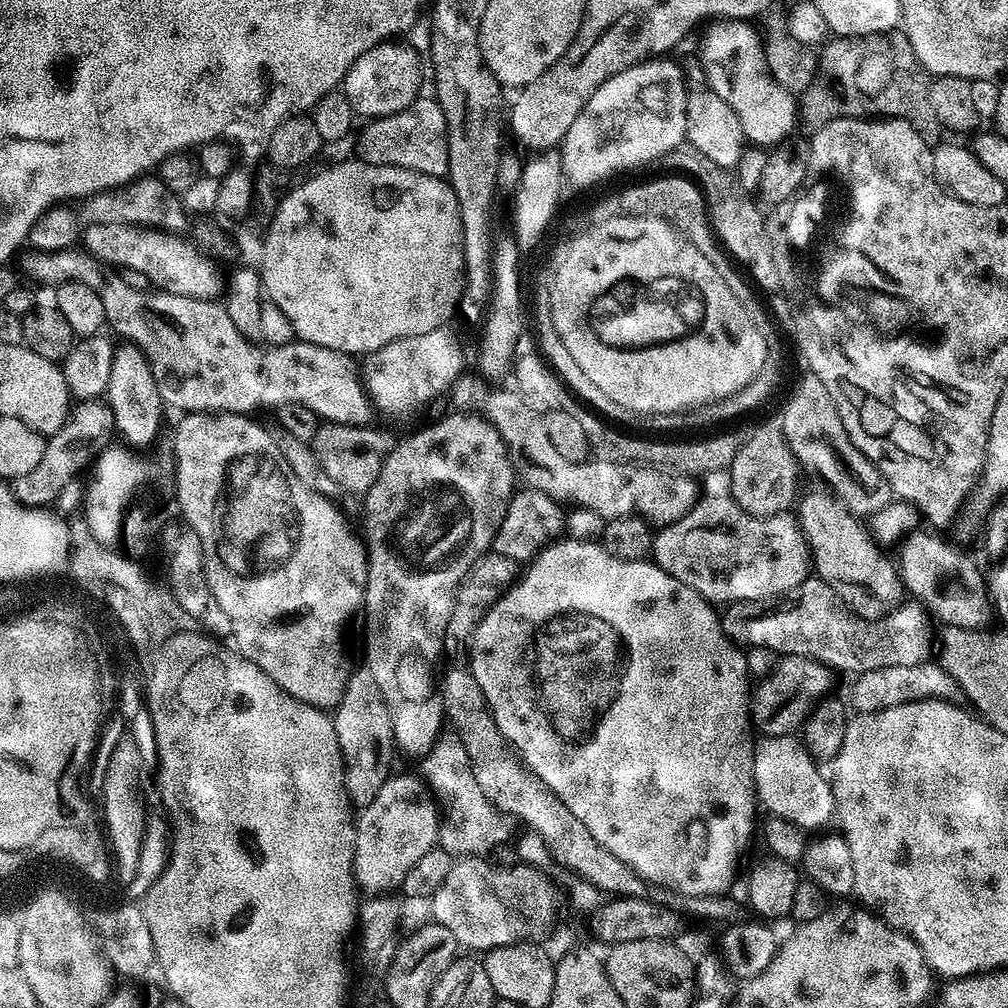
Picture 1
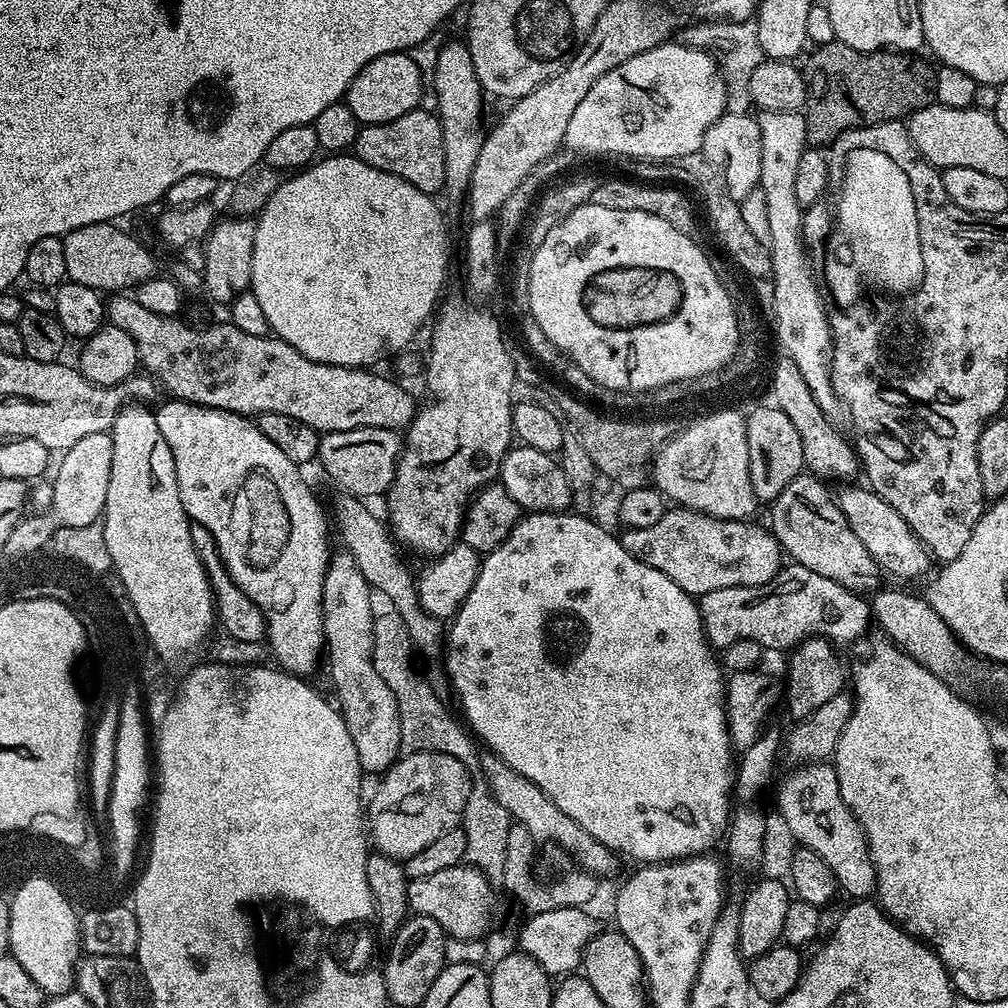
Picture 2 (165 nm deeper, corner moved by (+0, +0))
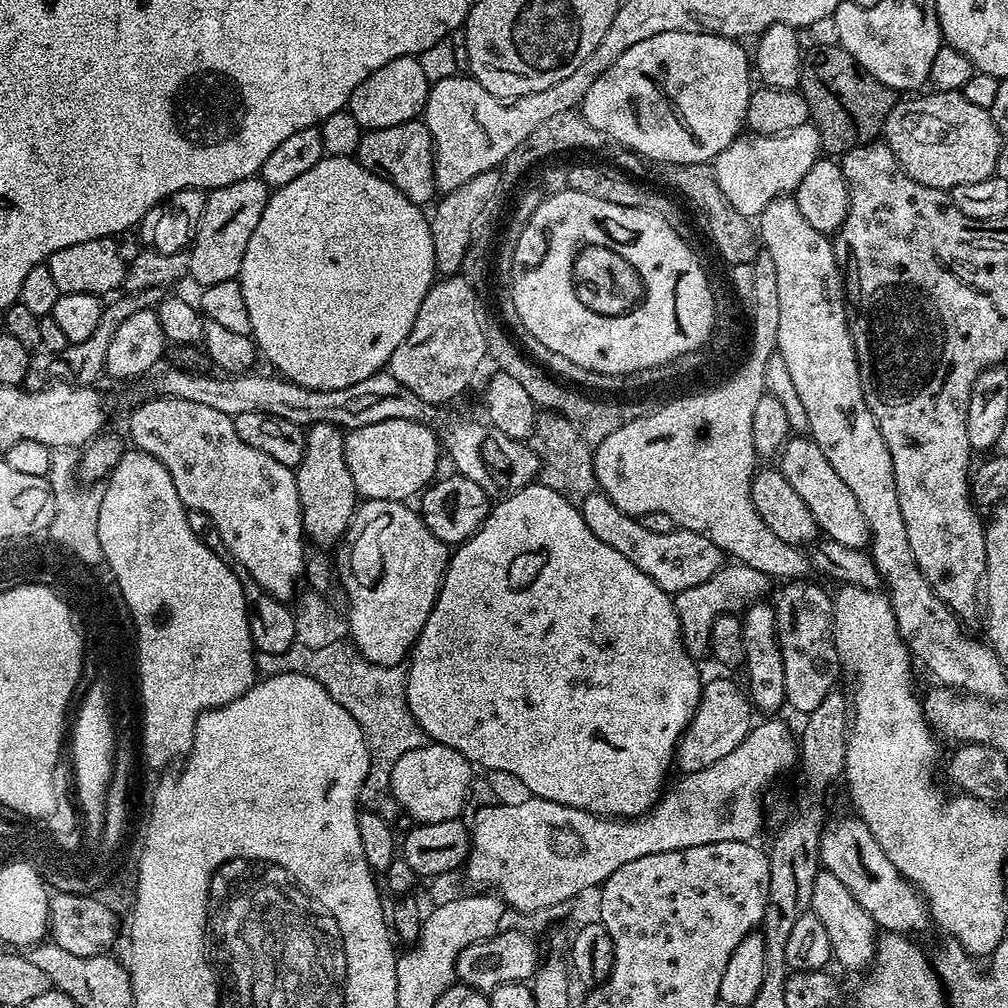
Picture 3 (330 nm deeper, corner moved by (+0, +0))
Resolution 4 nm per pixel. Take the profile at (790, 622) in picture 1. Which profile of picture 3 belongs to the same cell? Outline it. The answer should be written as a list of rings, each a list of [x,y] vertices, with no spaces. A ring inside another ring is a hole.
[[[739,562],[725,563],[706,582],[698,582],[698,586],[690,586],[690,590],[682,590],[675,593],[674,603],[678,614],[678,626],[680,627],[680,640],[684,643],[684,649],[693,660],[703,661],[703,656],[709,655],[708,643],[710,642],[710,626],[714,626],[714,618],[721,614],[740,614],[747,609],[748,605],[755,604],[761,599],[760,596],[767,590],[770,578],[762,570],[754,570],[754,566],[746,566]]]

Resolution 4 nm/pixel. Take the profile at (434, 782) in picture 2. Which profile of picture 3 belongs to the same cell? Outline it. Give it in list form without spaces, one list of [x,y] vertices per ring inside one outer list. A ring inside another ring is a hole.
[[[428,742],[422,748],[402,754],[402,758],[394,762],[387,791],[399,811],[416,824],[455,820],[461,815],[464,799],[469,799],[470,785],[474,779],[472,772],[473,765],[458,750],[445,744]]]

